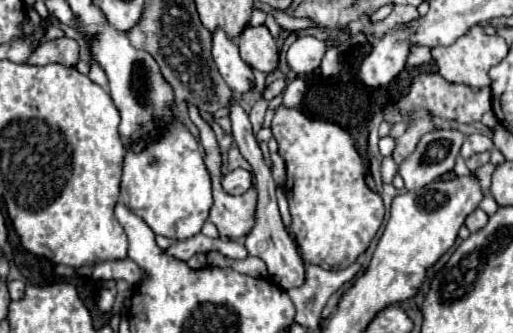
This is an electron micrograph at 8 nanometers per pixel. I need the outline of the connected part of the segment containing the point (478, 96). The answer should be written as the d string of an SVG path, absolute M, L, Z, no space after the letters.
M427 73L427 75L419 75L419 77L413 79L411 91L397 105L399 105L399 109L403 113L409 113L413 117L409 129L397 139L397 147L395 147L393 155L391 155L393 161L399 165L399 163L403 163L415 151L415 145L419 143L419 139L425 133L429 133L429 131L435 129L435 125L427 117L427 111L431 111L435 115L441 115L441 117L447 117L447 119L455 119L459 123L481 121L483 113L487 113L491 109L491 89L489 87L471 89L467 85L455 85L455 83L445 81L439 73Z

